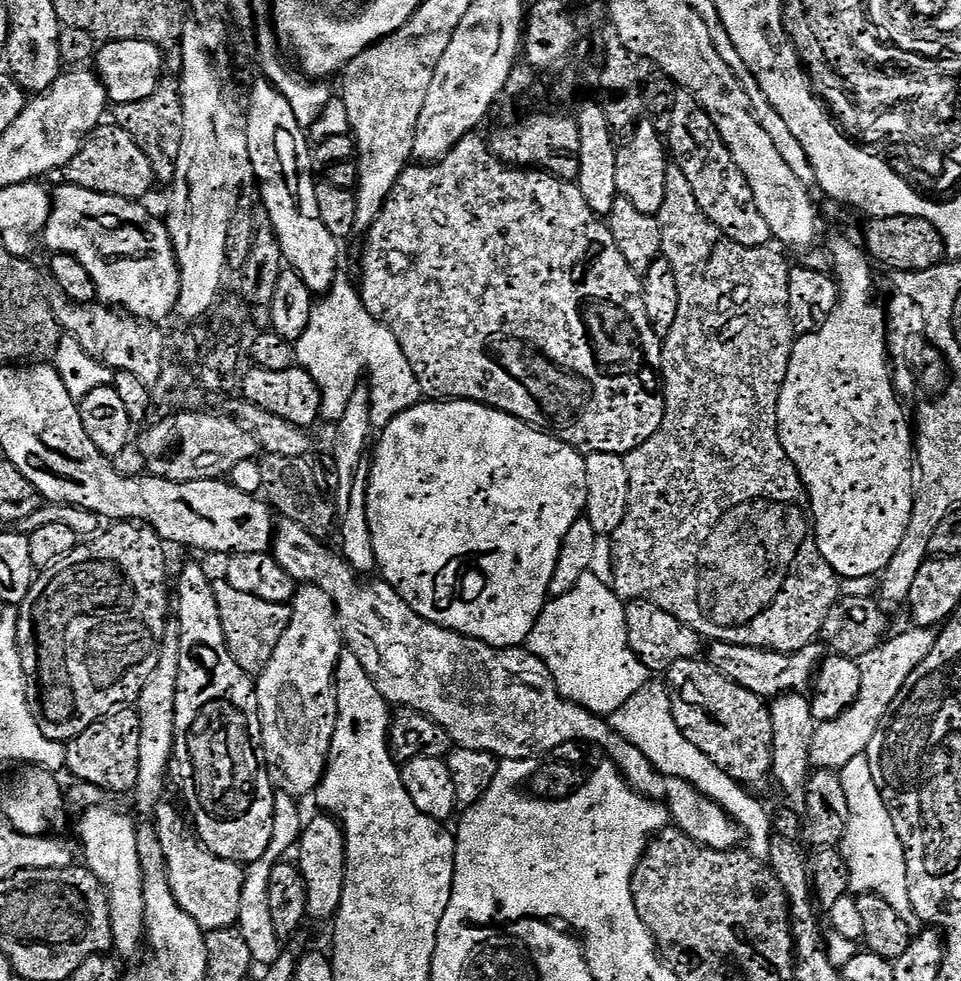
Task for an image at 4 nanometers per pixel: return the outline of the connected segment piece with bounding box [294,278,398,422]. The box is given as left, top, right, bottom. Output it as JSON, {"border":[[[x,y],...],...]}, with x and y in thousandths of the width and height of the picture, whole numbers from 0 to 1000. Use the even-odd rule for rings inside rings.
{"border":[[[353,284],[344,296],[325,314],[318,336],[306,349],[307,370],[327,385],[333,396],[333,420],[343,430],[354,427],[360,418],[370,387],[370,370],[375,363],[383,367],[393,362],[400,365],[413,360],[412,346],[405,334],[381,316],[374,297]]]}

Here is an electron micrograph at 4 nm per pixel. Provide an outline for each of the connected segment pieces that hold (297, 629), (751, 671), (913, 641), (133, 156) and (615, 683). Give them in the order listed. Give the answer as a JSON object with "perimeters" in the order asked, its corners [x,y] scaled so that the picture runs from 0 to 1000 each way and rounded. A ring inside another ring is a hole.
{"perimeters":[[[[313,598],[302,615],[300,637],[293,650],[285,659],[283,669],[264,693],[264,719],[266,718],[264,734],[266,738],[271,737],[268,754],[272,759],[275,757],[274,770],[291,786],[292,793],[305,803],[300,802],[308,809],[328,808],[333,802],[333,794],[337,789],[339,776],[342,774],[347,744],[343,727],[348,722],[348,690],[352,685],[350,676],[354,673],[354,661],[356,665],[356,645],[348,631],[345,612],[334,599]]],[[[750,652],[738,655],[735,661],[735,676],[760,695],[780,703],[786,709],[803,712],[817,705],[831,706],[846,696],[847,686],[855,674],[852,655],[841,656],[834,665],[800,665],[797,661],[768,659]],[[737,665],[737,669],[736,669]],[[854,665],[854,667],[853,667]]],[[[946,641],[928,651],[925,649],[900,670],[890,715],[869,733],[848,739],[841,761],[841,773],[846,784],[872,787],[902,766],[905,753],[921,735],[925,722],[941,701],[947,687],[971,661],[974,648],[969,641]]],[[[99,130],[83,148],[81,157],[65,172],[66,187],[76,188],[95,196],[125,200],[138,206],[149,205],[158,192],[159,164],[142,148],[142,143],[129,130]]],[[[609,585],[589,606],[571,611],[558,630],[558,637],[547,653],[553,665],[568,682],[578,702],[588,714],[595,714],[620,730],[635,732],[657,709],[675,696],[674,681],[656,663],[649,647],[649,621],[646,609],[617,585]]]]}

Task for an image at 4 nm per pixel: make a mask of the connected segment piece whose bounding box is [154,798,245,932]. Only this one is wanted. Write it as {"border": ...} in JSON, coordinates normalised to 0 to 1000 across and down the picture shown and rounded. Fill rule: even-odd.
{"border":[[[168,815],[160,825],[160,851],[171,872],[177,907],[187,927],[198,932],[198,936],[202,936],[209,948],[222,950],[228,946],[241,946],[247,941],[255,886],[241,877],[232,877],[217,869],[198,848],[196,853],[196,848],[191,845],[193,833],[189,828],[187,833],[186,826],[177,815]]]}

